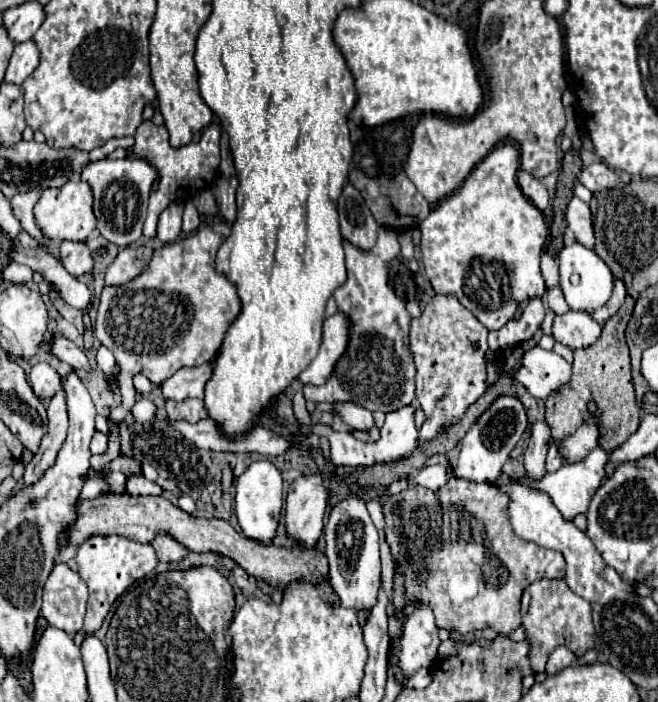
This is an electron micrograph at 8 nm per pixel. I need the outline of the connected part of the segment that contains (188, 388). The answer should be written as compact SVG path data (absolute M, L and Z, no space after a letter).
M213 361L201 367L179 369L165 383L161 383L163 397L173 399L173 401L181 401L189 397L203 397L205 381L211 377L211 367L213 367Z

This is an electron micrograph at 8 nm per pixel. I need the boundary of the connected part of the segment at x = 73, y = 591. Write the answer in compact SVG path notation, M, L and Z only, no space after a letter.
M55 563L45 587L41 615L49 625L77 633L83 629L83 615L87 605L87 585L65 563Z

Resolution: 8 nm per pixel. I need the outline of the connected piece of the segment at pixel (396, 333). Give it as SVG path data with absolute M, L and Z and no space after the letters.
M383 229L379 231L379 239L375 243L375 247L365 253L357 247L353 247L351 243L343 243L345 247L345 259L347 259L347 281L335 291L335 301L339 311L349 319L349 343L345 353L341 355L341 359L335 365L335 371L331 373L331 377L323 383L323 385L305 385L303 387L303 395L305 399L311 401L351 401L359 407L365 407L369 411L397 411L397 407L405 407L409 403L415 401L415 363L413 363L413 355L409 351L409 323L411 323L411 315L405 307L405 301L401 301L395 291L389 287L389 261L401 257L401 245L397 241L395 231L391 229Z

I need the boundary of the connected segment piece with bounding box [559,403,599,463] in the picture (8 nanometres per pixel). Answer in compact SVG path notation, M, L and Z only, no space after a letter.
M589 403L591 417L573 433L561 439L561 457L567 463L579 463L599 445L599 419L597 419L597 403Z

